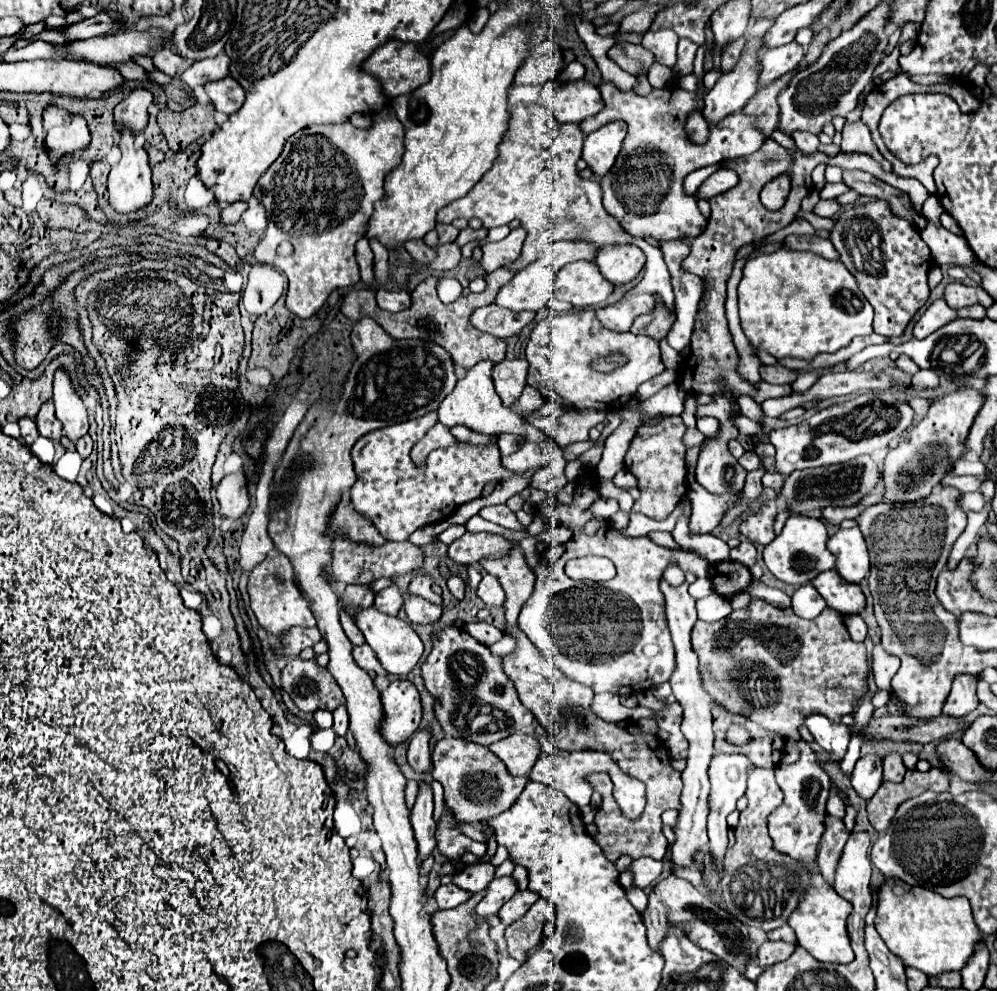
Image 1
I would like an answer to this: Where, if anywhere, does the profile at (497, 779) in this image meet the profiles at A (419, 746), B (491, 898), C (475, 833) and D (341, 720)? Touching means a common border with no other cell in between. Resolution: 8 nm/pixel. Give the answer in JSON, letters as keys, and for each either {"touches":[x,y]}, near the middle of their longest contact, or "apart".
{"A":{"touches":[430,758]},"B":"apart","C":{"touches":[469,823]},"D":"apart"}

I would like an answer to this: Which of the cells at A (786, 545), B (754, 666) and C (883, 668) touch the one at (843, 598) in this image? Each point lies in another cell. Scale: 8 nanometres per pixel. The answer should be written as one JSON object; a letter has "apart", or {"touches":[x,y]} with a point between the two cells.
{"A":{"touches":[821,572]},"B":{"touches":[834,608]},"C":"apart"}

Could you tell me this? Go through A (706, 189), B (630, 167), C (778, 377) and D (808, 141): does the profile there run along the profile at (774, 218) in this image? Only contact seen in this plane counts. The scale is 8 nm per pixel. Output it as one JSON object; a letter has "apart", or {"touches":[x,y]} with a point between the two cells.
{"A":{"touches":[732,186]},"B":{"touches":[746,154]},"C":{"touches":[776,384]},"D":{"touches":[806,151]}}

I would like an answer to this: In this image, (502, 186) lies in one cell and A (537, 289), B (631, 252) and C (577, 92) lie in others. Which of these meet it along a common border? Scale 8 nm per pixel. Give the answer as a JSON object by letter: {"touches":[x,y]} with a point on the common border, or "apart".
{"A":{"touches":[554,242]},"B":{"touches":[629,244]},"C":{"touches":[555,116]}}

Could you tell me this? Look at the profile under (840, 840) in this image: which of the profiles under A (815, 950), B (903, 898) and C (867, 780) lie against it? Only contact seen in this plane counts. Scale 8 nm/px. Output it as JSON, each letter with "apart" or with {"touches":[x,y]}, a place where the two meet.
{"A":{"touches":[823,876]},"B":"apart","C":"apart"}

